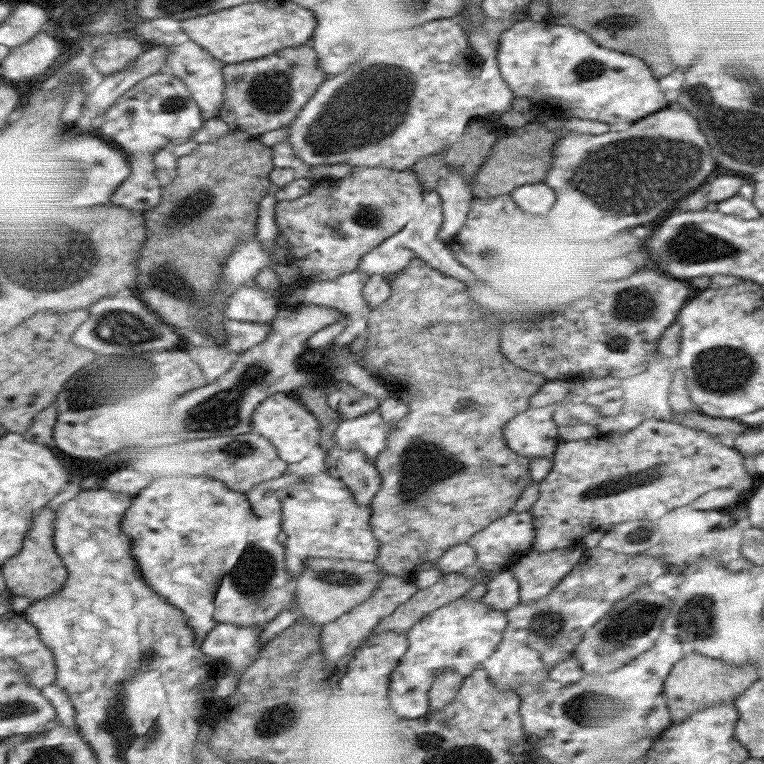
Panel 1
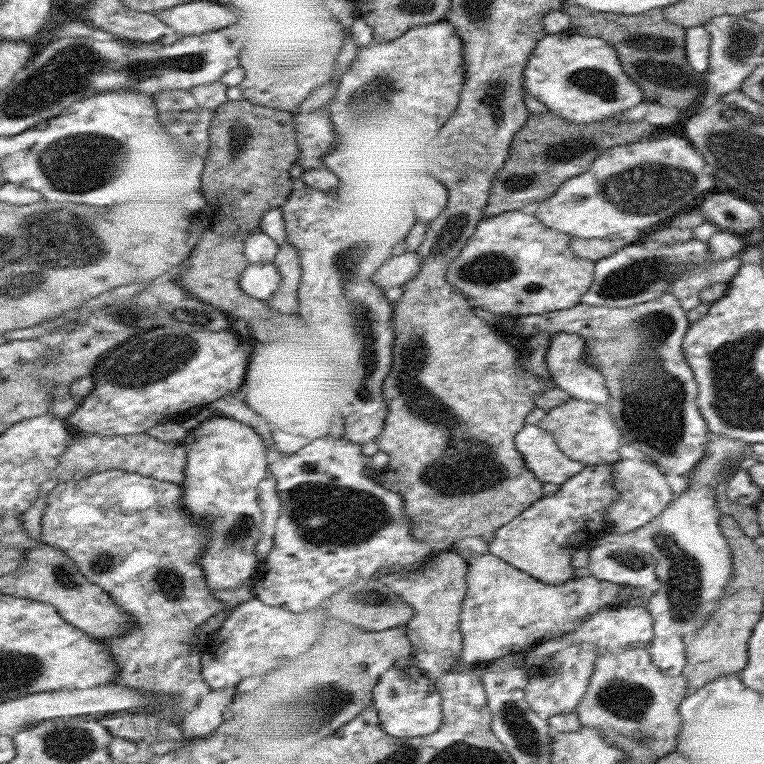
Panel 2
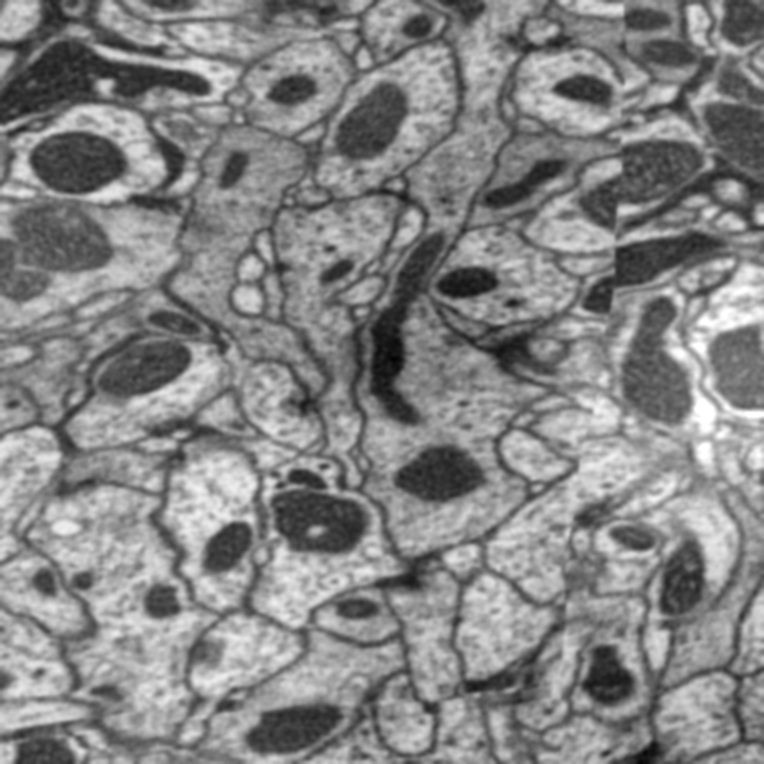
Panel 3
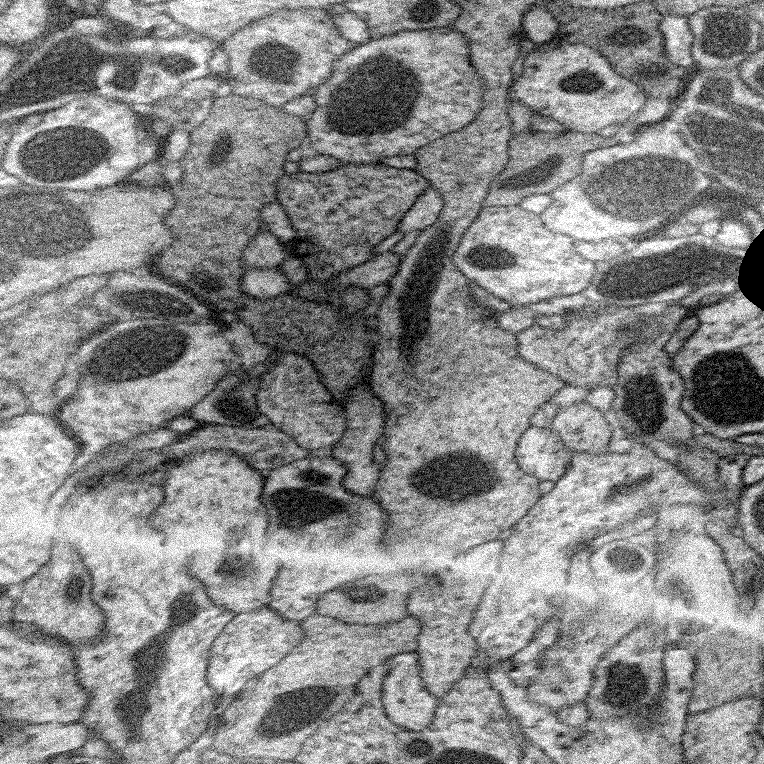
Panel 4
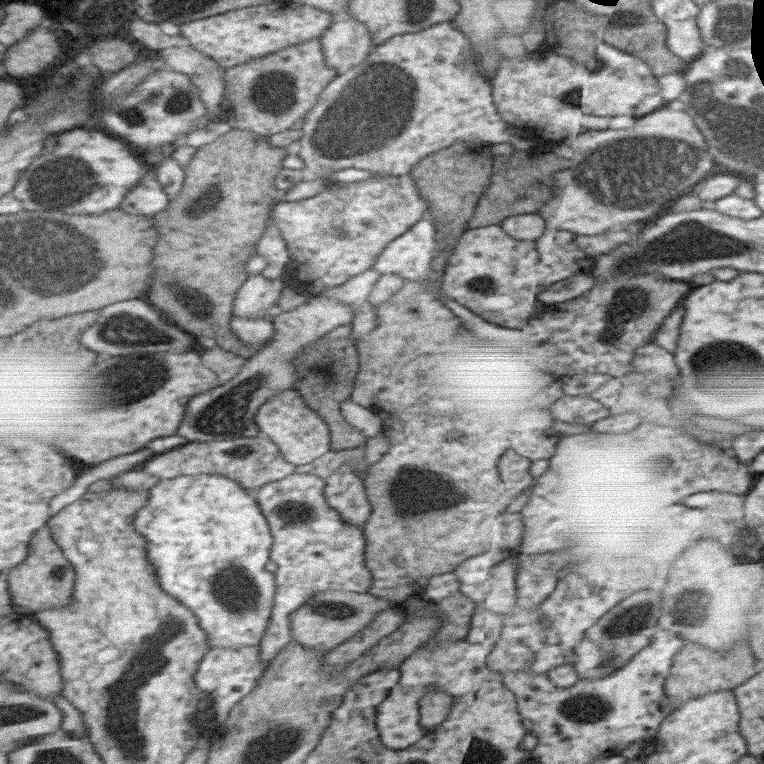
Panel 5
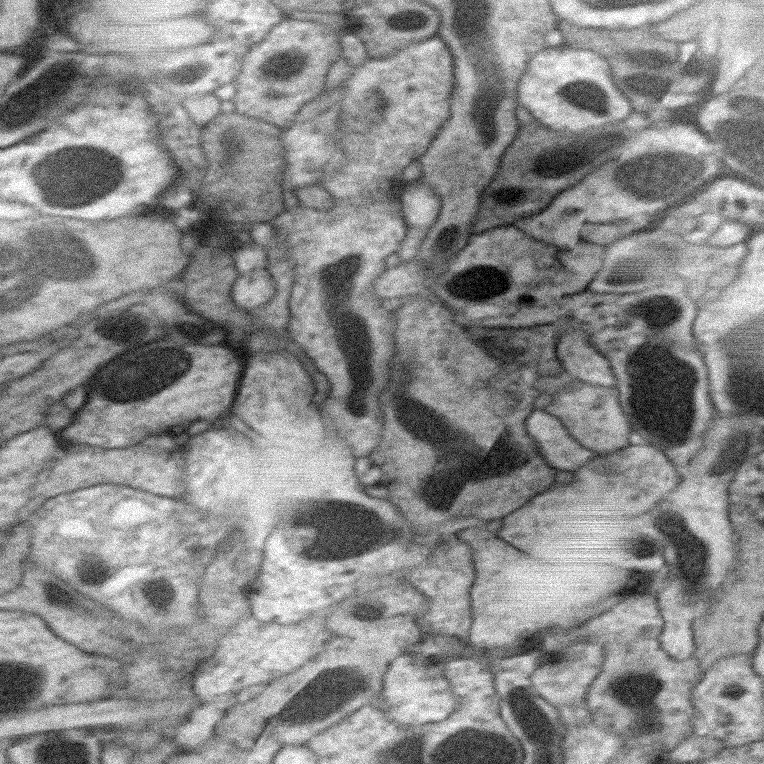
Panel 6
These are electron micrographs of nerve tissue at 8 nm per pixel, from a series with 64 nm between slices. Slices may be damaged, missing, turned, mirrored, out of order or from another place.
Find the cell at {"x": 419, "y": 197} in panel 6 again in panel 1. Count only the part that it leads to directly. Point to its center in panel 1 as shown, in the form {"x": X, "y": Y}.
{"x": 418, "y": 228}

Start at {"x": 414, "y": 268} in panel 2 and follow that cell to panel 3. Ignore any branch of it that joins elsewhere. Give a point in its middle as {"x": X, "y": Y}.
{"x": 364, "y": 292}

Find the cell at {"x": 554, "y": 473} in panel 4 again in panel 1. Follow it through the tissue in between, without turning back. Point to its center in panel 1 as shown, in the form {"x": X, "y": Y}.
{"x": 533, "y": 434}

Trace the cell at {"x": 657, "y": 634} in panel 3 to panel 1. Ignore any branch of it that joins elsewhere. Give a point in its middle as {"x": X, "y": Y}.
{"x": 576, "y": 725}

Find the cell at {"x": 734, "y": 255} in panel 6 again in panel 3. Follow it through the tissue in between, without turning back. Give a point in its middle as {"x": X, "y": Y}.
{"x": 691, "y": 282}

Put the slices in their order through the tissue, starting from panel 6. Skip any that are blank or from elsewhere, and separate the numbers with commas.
6, 2, 3, 4, 5, 1

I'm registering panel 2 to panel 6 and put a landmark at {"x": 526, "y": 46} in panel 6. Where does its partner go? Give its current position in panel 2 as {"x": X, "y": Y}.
{"x": 535, "y": 32}

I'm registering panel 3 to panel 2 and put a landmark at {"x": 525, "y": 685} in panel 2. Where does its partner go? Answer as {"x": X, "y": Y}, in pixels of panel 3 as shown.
{"x": 518, "y": 708}

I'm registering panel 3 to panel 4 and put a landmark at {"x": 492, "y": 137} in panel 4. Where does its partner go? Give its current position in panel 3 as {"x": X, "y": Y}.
{"x": 477, "y": 147}

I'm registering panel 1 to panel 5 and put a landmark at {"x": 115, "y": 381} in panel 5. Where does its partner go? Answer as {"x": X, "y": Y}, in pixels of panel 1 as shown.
{"x": 111, "y": 378}

